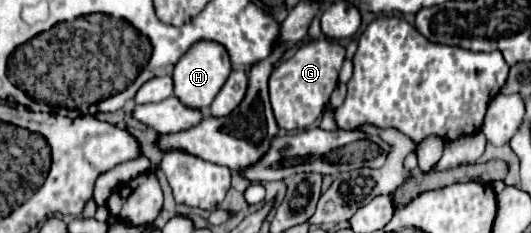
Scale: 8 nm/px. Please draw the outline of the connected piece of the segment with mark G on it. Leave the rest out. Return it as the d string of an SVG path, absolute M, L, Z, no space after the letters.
M320 38L300 46L292 58L274 66L270 74L270 102L280 128L292 132L304 130L316 122L316 118L328 108L330 94L338 84L338 70L342 68L342 62L344 48L338 42Z

